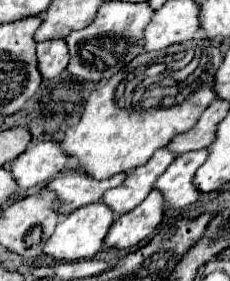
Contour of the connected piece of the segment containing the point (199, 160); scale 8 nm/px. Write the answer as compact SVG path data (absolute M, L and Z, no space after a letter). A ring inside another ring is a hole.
M193 150L189 154L181 154L155 182L153 188L165 194L165 200L171 208L185 208L199 198L199 190L193 186L193 174L205 162L209 150Z

